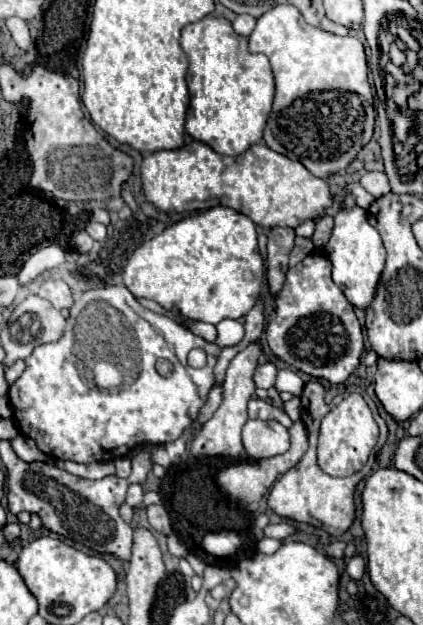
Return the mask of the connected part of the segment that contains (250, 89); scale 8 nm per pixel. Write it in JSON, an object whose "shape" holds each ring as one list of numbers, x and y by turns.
{"shape":[[203,18,195,24,189,24,181,30,181,48,183,52,187,54,189,58,189,70,187,70,187,86,189,86,189,96,191,96,191,102,189,102,189,110,187,110,187,120,185,120,185,130,199,142,205,142,207,146,211,146,215,152,219,154,225,154,225,156,237,156,245,150,249,150,253,144,259,144,263,140,263,130,265,130,265,122,267,122,267,116,271,112,271,102,274,99,275,85,273,72,271,72,271,64,267,60,265,54,251,54,247,50,247,38,245,36,239,36,233,28,231,28,231,22,225,20,225,18]]}

